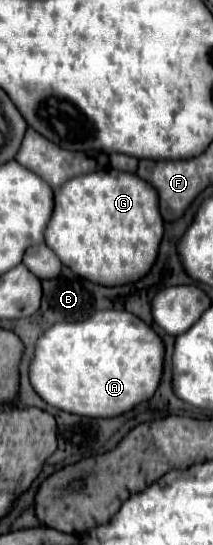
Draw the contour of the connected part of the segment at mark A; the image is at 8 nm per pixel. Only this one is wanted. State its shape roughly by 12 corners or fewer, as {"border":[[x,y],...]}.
{"border":[[105,309],[43,331],[49,405],[115,417],[161,379],[163,341]]}

